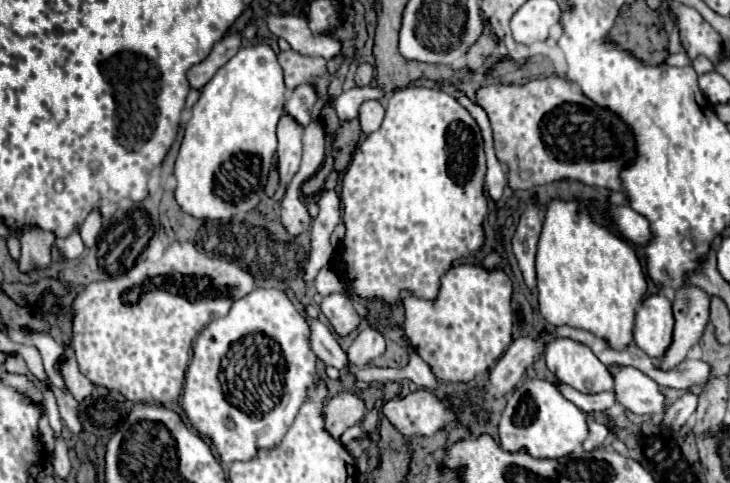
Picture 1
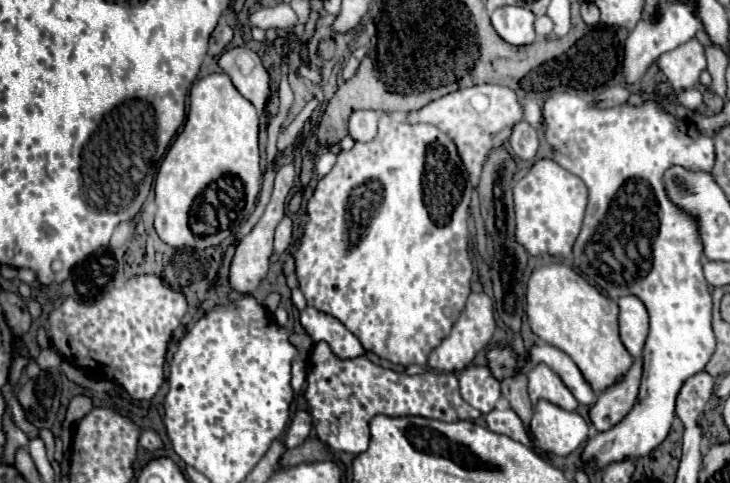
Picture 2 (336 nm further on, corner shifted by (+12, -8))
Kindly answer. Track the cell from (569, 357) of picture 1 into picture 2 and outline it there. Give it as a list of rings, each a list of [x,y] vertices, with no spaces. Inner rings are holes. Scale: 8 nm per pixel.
[[[536,364],[528,372],[528,394],[530,394],[532,404],[536,404],[540,398],[544,398],[564,410],[576,410],[576,406],[578,406],[576,398],[564,386],[560,376],[546,364]]]

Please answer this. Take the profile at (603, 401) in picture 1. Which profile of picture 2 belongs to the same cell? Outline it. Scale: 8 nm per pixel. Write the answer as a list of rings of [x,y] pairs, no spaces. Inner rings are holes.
[[[468,366],[460,376],[460,394],[470,406],[488,414],[500,400],[500,382],[488,366]]]

